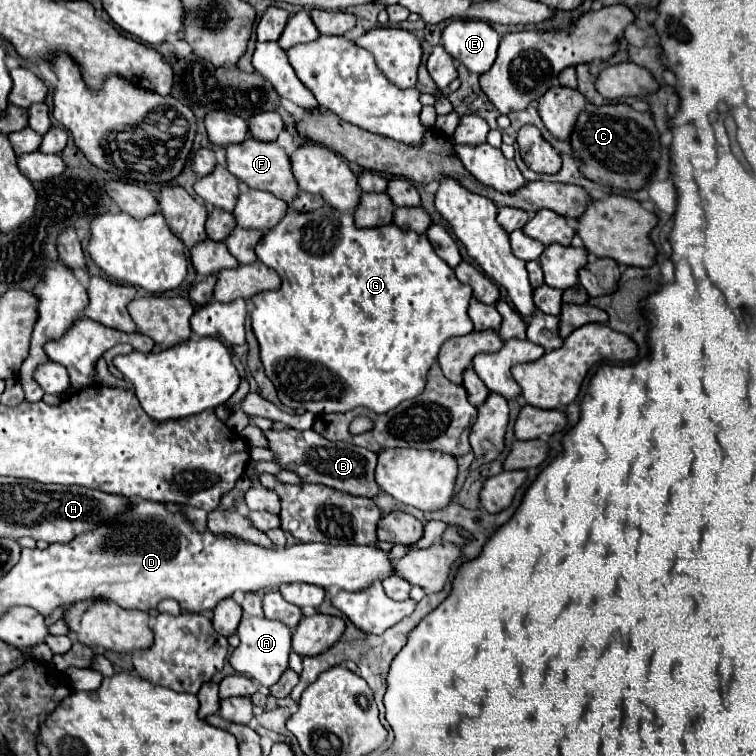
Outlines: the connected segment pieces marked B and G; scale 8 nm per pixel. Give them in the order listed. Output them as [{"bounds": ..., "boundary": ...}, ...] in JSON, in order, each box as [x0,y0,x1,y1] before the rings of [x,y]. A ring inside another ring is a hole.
[{"bounds":[264,430,380,498],"boundary":[[[266,430],[264,432],[268,440],[268,448],[274,454],[274,462],[282,470],[296,472],[304,482],[312,484],[326,484],[330,488],[354,494],[354,496],[366,496],[374,498],[380,492],[380,486],[374,480],[374,468],[376,468],[376,454],[360,448],[356,444],[344,444],[344,442],[330,442],[316,434],[314,430]]]},{"bounds":[250,204,472,414],"boundary":[[[328,204],[318,208],[316,212],[294,212],[288,208],[286,216],[276,224],[276,228],[268,230],[262,240],[256,244],[256,256],[260,262],[266,266],[274,268],[278,276],[282,278],[282,288],[260,294],[260,300],[250,300],[252,310],[250,310],[250,320],[252,320],[252,330],[254,336],[260,344],[260,360],[264,364],[266,376],[272,380],[280,402],[286,408],[302,408],[312,414],[324,414],[324,412],[348,412],[352,408],[364,406],[370,408],[376,414],[384,414],[392,408],[396,408],[400,402],[410,400],[418,396],[424,386],[426,386],[426,372],[428,368],[436,362],[436,354],[444,340],[452,336],[464,336],[470,334],[472,322],[468,320],[468,302],[472,296],[472,290],[456,278],[454,270],[440,260],[432,248],[432,244],[426,240],[424,234],[416,234],[410,230],[402,230],[396,224],[380,226],[380,228],[356,228],[352,214],[344,214]]]}]

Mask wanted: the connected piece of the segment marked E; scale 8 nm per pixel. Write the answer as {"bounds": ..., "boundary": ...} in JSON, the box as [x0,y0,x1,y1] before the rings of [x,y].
{"bounds":[442,20,500,74],"boundary":[[[452,20],[442,32],[442,44],[476,74],[484,74],[496,60],[500,34],[480,20]]]}

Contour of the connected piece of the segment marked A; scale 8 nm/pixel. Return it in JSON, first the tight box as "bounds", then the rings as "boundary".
{"bounds":[228,616,292,688],"boundary":[[[244,616],[240,626],[238,626],[238,638],[240,644],[234,648],[232,656],[228,658],[230,666],[248,678],[254,678],[262,686],[270,688],[280,680],[280,676],[288,670],[288,654],[292,649],[292,634],[288,626],[268,620],[268,618],[254,618],[254,616]]]}

